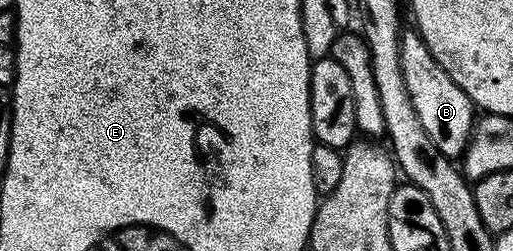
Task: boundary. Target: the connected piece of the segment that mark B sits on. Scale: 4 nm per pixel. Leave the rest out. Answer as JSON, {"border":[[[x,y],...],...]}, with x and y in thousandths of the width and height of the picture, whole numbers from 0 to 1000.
{"border":[[[789,124],[782,139],[782,263],[786,267],[786,331],[793,331],[793,378],[801,378],[801,410],[809,426],[809,458],[817,458],[817,490],[825,490],[825,522],[840,538],[840,570],[864,602],[877,633],[891,633],[914,586],[914,554],[922,542],[926,494],[926,422],[922,398],[864,283],[864,267],[828,179],[819,131]]]}

